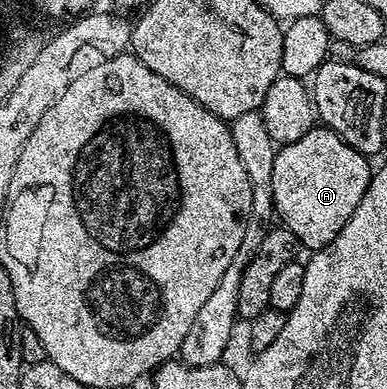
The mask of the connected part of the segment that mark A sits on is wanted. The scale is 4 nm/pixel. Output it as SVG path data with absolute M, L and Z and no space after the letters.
M315 127L303 139L276 150L272 172L276 216L295 235L298 246L316 251L343 231L369 186L369 163L368 156L348 146L339 134L326 127Z

